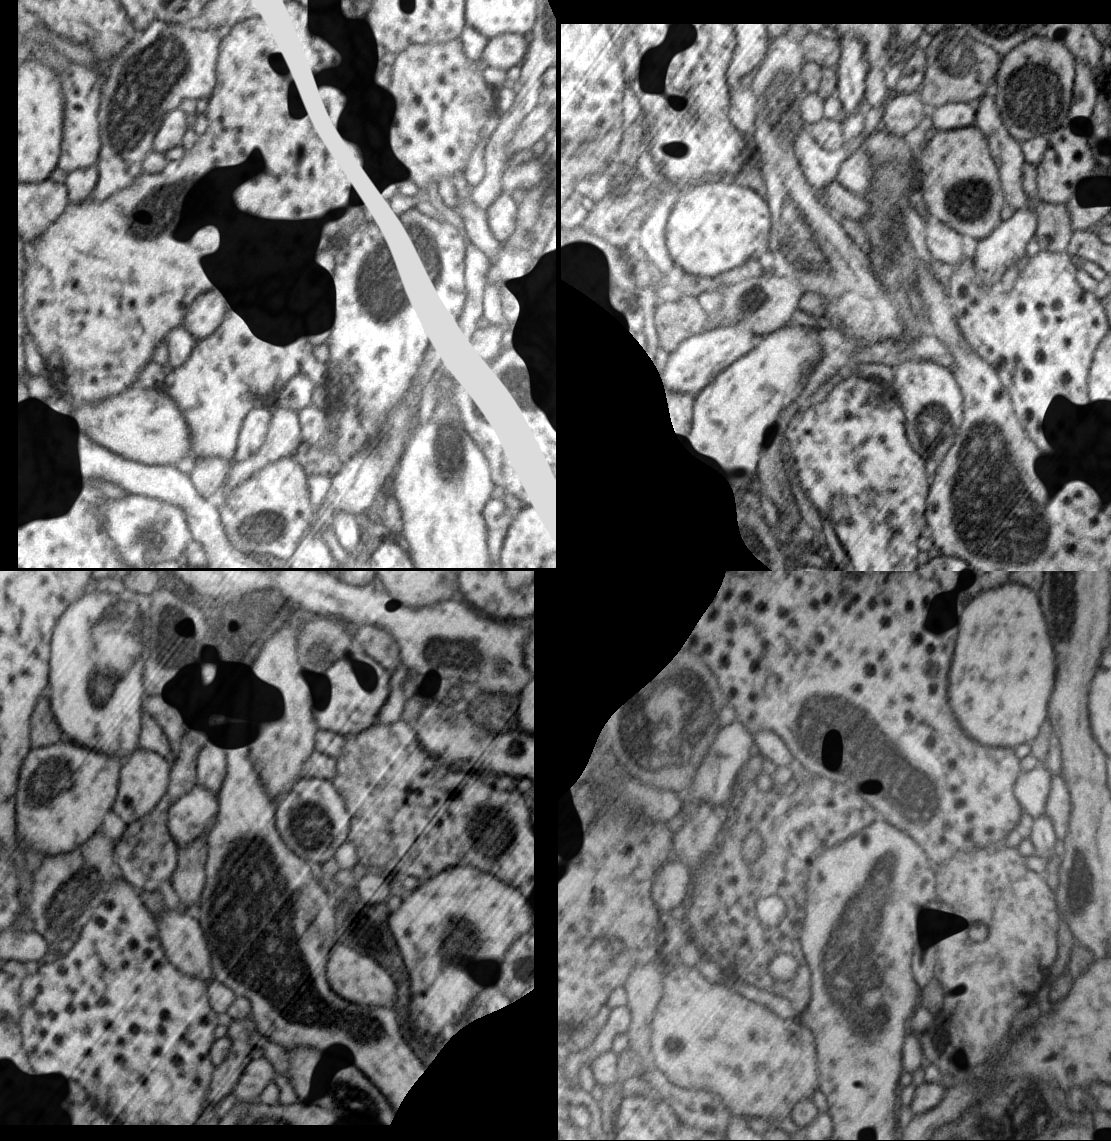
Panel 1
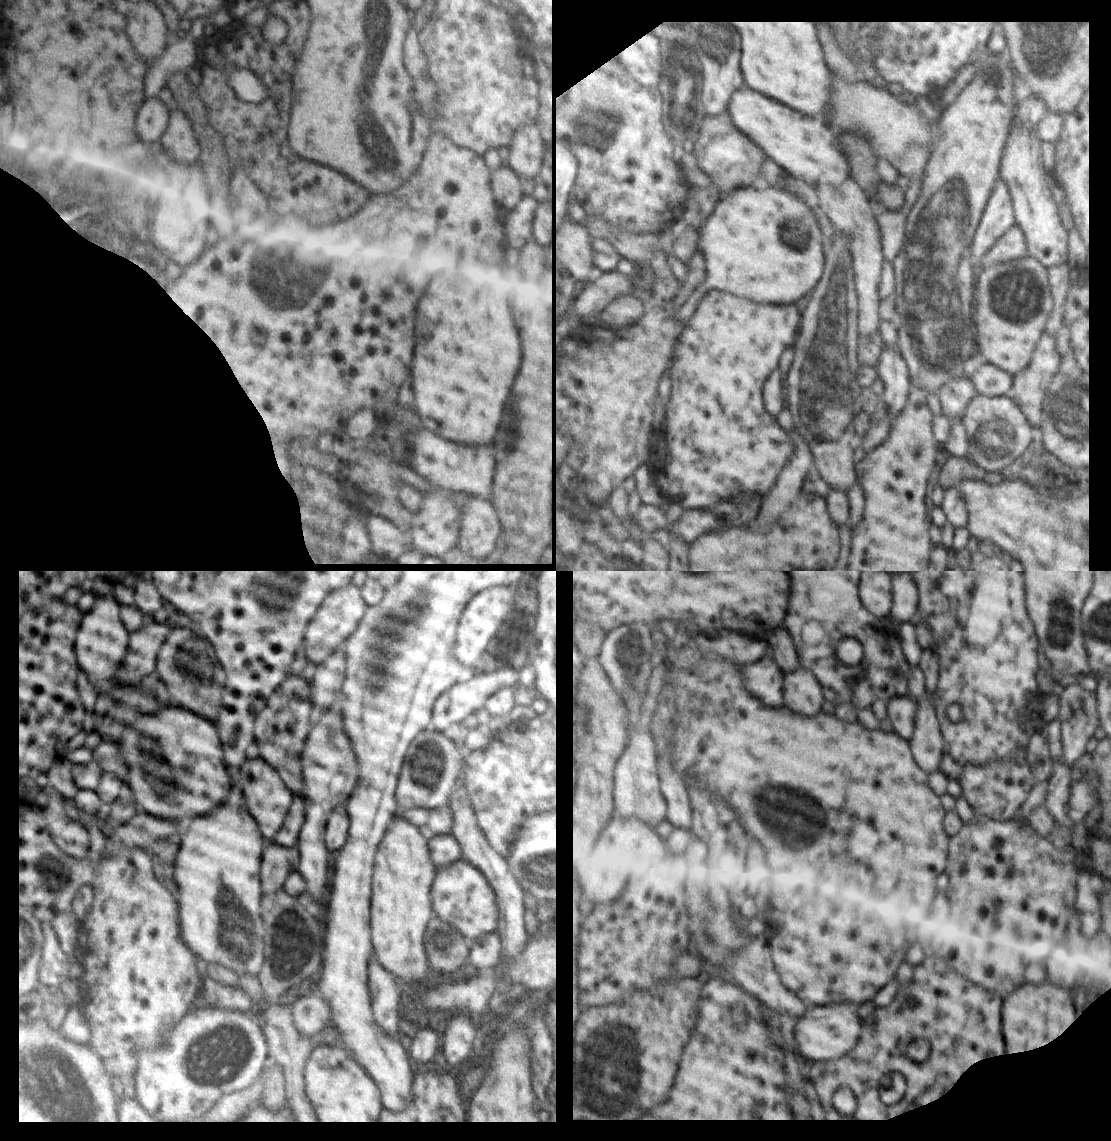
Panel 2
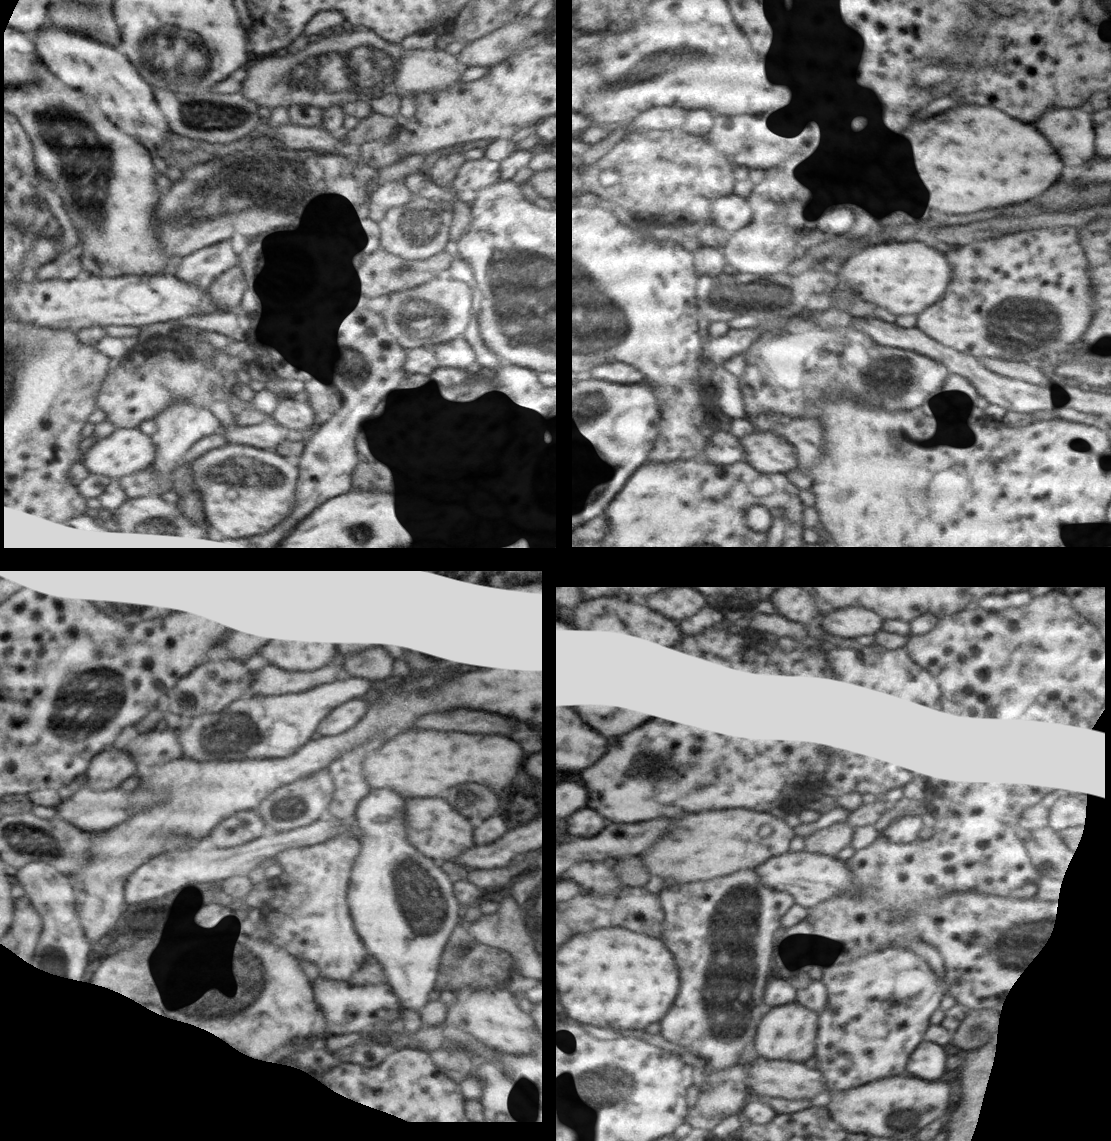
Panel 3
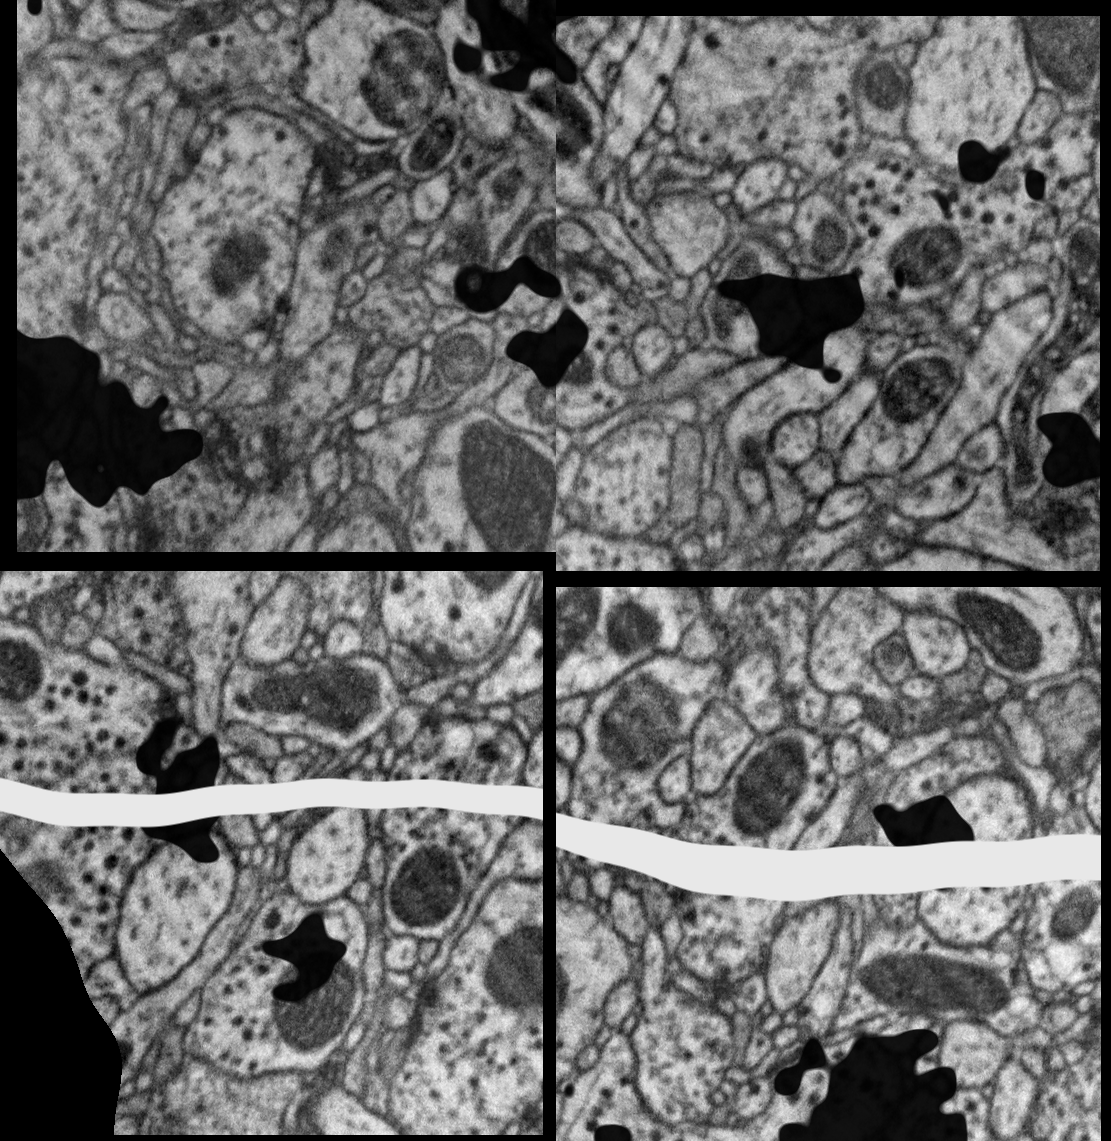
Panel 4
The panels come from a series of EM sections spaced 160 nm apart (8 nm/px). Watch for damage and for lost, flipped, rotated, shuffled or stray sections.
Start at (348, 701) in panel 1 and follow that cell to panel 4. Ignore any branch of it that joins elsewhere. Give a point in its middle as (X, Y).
(939, 647)

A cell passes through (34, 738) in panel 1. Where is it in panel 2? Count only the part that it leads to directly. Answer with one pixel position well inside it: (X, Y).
(162, 854)

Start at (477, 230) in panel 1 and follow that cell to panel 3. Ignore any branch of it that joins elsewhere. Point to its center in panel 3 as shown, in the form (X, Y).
(830, 840)

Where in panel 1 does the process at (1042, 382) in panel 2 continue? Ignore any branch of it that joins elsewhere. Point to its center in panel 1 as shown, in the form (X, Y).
(1006, 150)

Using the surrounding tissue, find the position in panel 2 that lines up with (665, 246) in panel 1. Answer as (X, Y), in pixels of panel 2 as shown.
(713, 228)

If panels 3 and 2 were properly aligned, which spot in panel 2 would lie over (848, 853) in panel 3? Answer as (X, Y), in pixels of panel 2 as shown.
(1098, 733)

